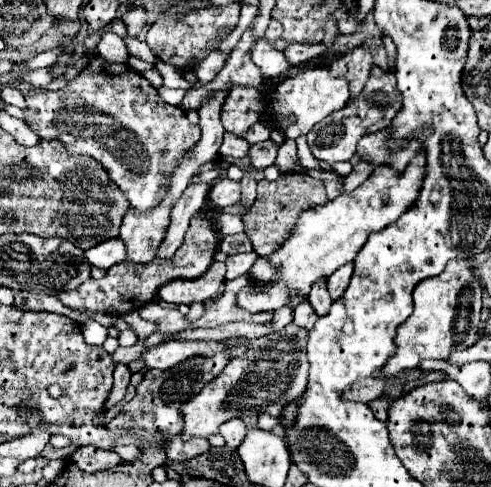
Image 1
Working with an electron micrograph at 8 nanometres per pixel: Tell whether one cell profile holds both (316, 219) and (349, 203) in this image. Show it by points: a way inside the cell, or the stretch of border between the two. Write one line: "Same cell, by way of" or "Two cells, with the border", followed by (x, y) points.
Same cell, by way of (332, 212)

